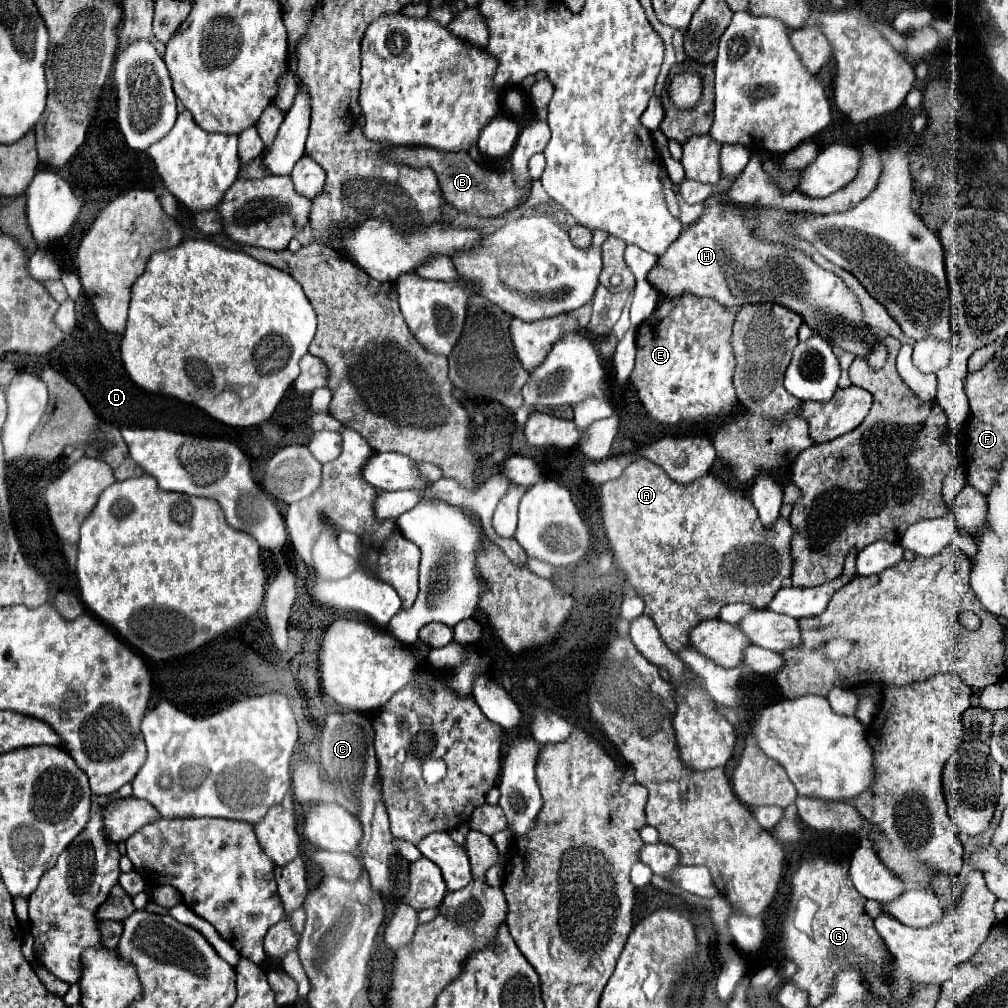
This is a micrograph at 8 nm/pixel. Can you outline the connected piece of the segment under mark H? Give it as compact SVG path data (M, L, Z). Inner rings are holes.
M710 195L704 201L704 213L698 221L694 221L682 235L666 249L664 255L658 257L656 265L650 269L646 281L660 293L672 299L680 299L684 295L694 295L694 297L706 297L714 299L724 307L740 307L746 303L778 303L784 307L790 307L802 319L820 335L824 335L826 341L840 345L842 349L858 355L858 357L868 357L872 345L876 339L872 337L870 329L862 321L862 309L858 299L850 293L850 289L842 283L840 277L834 273L818 267L808 255L800 251L788 251L782 245L772 245L764 241L756 241L750 231L752 227L742 221L742 213L752 211L746 207L740 207L736 203L730 203L724 195Z

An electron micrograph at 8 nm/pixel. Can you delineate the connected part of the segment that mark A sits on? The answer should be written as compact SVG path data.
M640 457L630 463L618 479L600 487L600 501L604 533L618 569L626 575L630 587L644 599L644 613L654 619L670 651L684 647L684 635L702 619L714 619L728 603L746 601L748 605L766 609L780 591L782 581L792 573L790 543L794 529L790 521L776 519L770 527L764 527L746 491L726 485L712 473L688 485L678 485L660 465Z

